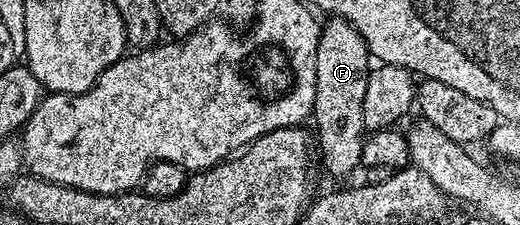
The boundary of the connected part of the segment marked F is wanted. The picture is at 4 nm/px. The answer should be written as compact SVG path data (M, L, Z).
M329 16L323 22L316 52L316 86L311 120L316 121L318 153L324 156L324 169L332 177L348 177L361 168L366 83L370 72L370 54L362 35L346 19Z

